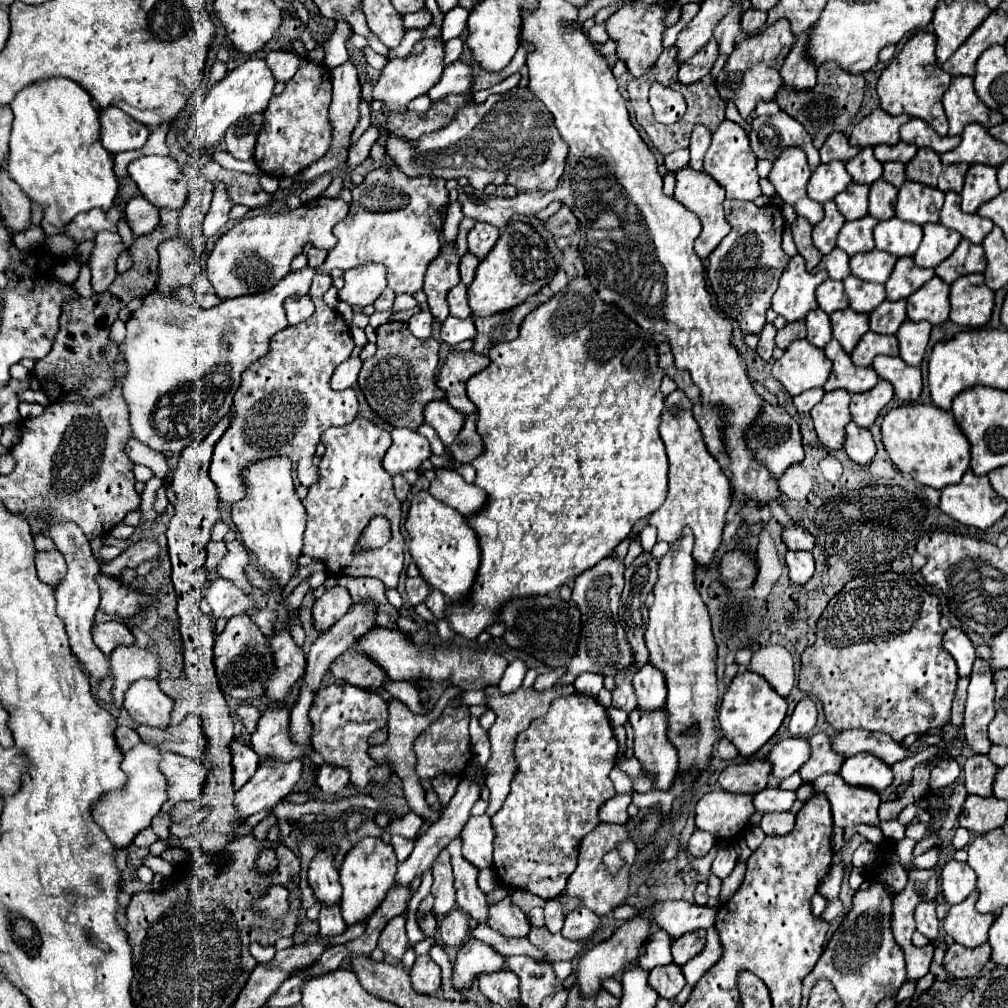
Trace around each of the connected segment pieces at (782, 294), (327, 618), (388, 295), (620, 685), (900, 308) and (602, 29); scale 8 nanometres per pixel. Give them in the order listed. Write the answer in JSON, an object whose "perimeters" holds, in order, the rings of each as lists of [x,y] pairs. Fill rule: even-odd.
{"perimeters":[[[[800,255],[792,257],[782,273],[780,287],[772,297],[772,309],[790,323],[804,319],[810,311],[818,309],[814,291],[826,277],[826,271],[818,271],[816,275],[808,273]]],[[[344,587],[328,589],[320,599],[312,605],[312,625],[316,631],[328,631],[340,617],[348,613],[352,605],[352,597]]],[[[386,287],[374,303],[376,311],[386,311],[386,309],[392,309],[392,305],[394,305],[394,297],[396,297],[396,293],[394,293],[390,287]]],[[[632,667],[624,669],[622,673],[618,673],[618,677],[616,677],[616,689],[612,691],[612,705],[624,709],[626,713],[630,713],[630,711],[636,709],[634,689],[632,689],[632,677],[634,677]]],[[[882,301],[870,313],[870,329],[882,335],[894,335],[906,321],[906,301]]],[[[596,23],[590,31],[588,37],[596,43],[596,45],[604,45],[608,41],[608,33],[606,33],[606,23]]]]}

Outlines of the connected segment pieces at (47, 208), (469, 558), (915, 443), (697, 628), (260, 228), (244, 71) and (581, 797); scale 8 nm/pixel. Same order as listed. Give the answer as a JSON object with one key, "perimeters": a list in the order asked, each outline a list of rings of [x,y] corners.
{"perimeters":[[[[50,77],[32,83],[30,87],[16,93],[16,97],[10,101],[10,109],[14,113],[12,123],[12,135],[10,135],[10,153],[6,161],[6,169],[10,177],[18,183],[18,187],[38,205],[44,209],[42,229],[46,235],[62,233],[64,225],[72,221],[80,211],[90,211],[94,207],[100,207],[102,211],[108,211],[114,203],[118,183],[114,175],[114,163],[110,153],[100,143],[100,121],[98,111],[92,105],[90,95],[82,85],[70,79],[62,77]]],[[[420,491],[408,511],[406,531],[410,535],[410,555],[430,587],[442,591],[448,601],[466,601],[480,567],[480,545],[476,531],[464,521],[464,517],[436,501],[428,491]]],[[[902,405],[890,409],[882,421],[882,439],[896,469],[902,473],[910,473],[914,481],[932,489],[944,489],[946,485],[958,483],[970,465],[970,443],[966,435],[954,421],[954,415],[950,411],[942,411],[936,405]]],[[[690,529],[664,555],[658,581],[654,585],[654,605],[650,607],[644,641],[648,647],[648,663],[664,673],[668,713],[668,741],[680,753],[680,773],[690,767],[702,775],[712,761],[712,747],[720,739],[716,729],[716,643],[710,629],[710,615],[694,585],[696,563],[692,559]]],[[[318,197],[302,203],[298,209],[260,213],[256,217],[242,219],[216,241],[216,247],[208,257],[206,273],[216,295],[220,299],[232,299],[272,289],[290,273],[290,263],[296,255],[302,253],[304,243],[311,243],[326,251],[336,245],[332,227],[346,217],[348,209],[350,205],[342,199]]],[[[248,59],[242,65],[238,65],[234,71],[230,71],[222,81],[218,81],[208,97],[200,103],[200,107],[194,107],[190,119],[188,121],[188,129],[184,131],[184,137],[200,151],[200,153],[208,153],[212,149],[216,149],[220,145],[220,141],[224,139],[226,129],[238,121],[244,115],[254,115],[266,109],[270,97],[272,97],[272,89],[274,89],[276,81],[270,73],[270,69],[266,69],[264,59]]],[[[576,693],[554,701],[546,717],[540,717],[526,731],[518,735],[514,757],[520,765],[510,795],[502,809],[492,817],[494,825],[494,871],[506,887],[530,891],[542,899],[556,899],[564,893],[570,873],[576,869],[576,843],[572,833],[590,833],[598,823],[598,807],[616,791],[610,781],[610,771],[616,763],[618,741],[612,733],[606,709],[592,697]]]]}

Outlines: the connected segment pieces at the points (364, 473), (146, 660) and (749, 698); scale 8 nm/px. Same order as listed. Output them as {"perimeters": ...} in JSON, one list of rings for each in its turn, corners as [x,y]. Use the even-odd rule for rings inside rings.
{"perimeters":[[[[358,417],[348,425],[330,427],[322,441],[326,453],[318,465],[320,481],[308,489],[302,505],[308,513],[302,555],[310,555],[326,565],[328,575],[368,575],[378,577],[386,589],[396,589],[404,569],[404,533],[400,529],[402,503],[394,495],[392,479],[382,467],[384,453],[392,439],[390,431]],[[374,515],[384,515],[392,521],[392,539],[382,549],[370,553],[352,553],[358,537]]],[[[136,645],[132,647],[118,647],[110,655],[110,673],[114,679],[112,687],[112,703],[114,707],[122,707],[124,703],[124,693],[126,689],[138,681],[138,679],[156,679],[158,671],[158,649],[154,651],[148,649],[138,649]]],[[[752,671],[738,673],[732,679],[730,687],[724,693],[718,713],[724,737],[730,739],[744,757],[754,755],[778,731],[784,717],[786,717],[786,699],[778,697],[778,693],[774,693],[774,689],[770,689],[770,685],[766,685],[766,681],[762,681],[762,677],[758,677],[758,673]]]]}

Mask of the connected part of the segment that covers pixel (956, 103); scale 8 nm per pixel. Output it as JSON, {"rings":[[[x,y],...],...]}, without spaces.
{"rings":[[[954,77],[942,97],[942,105],[950,123],[948,135],[960,135],[970,123],[990,127],[990,109],[978,99],[972,77]]]}

